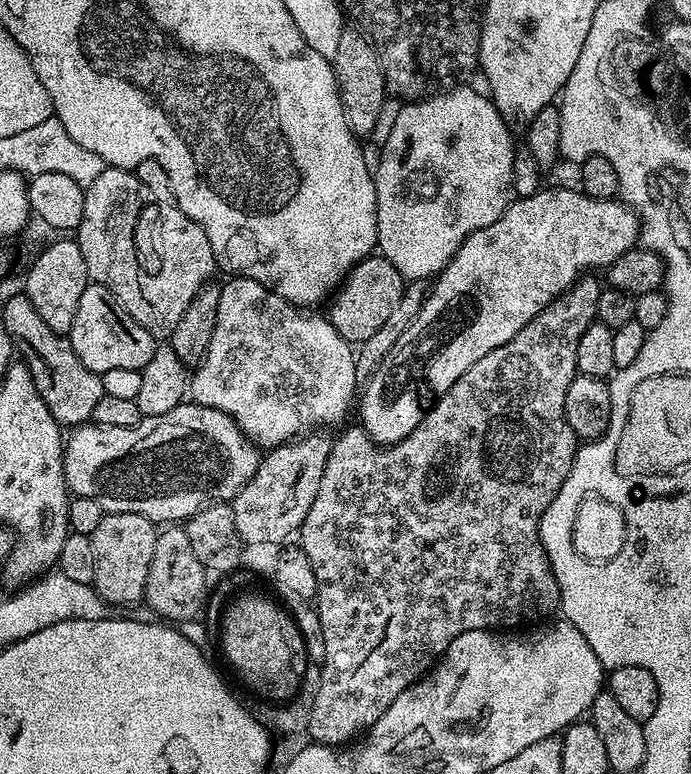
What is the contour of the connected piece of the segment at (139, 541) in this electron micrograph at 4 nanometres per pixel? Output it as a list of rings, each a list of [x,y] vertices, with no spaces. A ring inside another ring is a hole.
[[[110,512],[98,522],[98,530],[91,536],[94,542],[94,587],[109,606],[144,600],[146,574],[150,574],[150,562],[154,562],[157,535],[157,525],[142,514]]]

